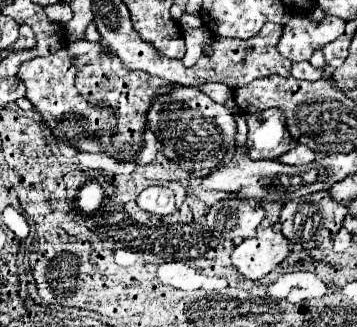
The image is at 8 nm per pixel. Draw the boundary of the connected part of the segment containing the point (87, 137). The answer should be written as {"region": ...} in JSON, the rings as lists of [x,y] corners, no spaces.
{"region":[[[68,46],[56,50],[56,54],[44,56],[44,58],[32,58],[28,62],[22,62],[16,74],[26,84],[26,98],[34,104],[38,114],[44,118],[48,130],[58,142],[64,142],[78,152],[94,152],[100,154],[100,150],[108,152],[112,148],[112,134],[116,128],[116,114],[110,108],[92,106],[86,102],[80,92],[74,86],[76,78],[76,66],[72,64],[72,56],[68,54]]]}

